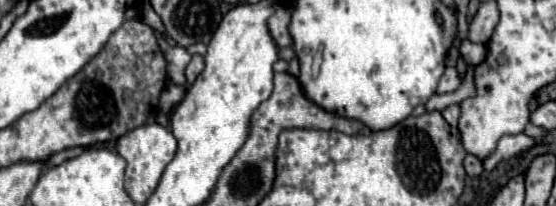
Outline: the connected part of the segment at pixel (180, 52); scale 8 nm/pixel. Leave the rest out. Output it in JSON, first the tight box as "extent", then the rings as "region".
{"extent":[155,31,191,85],"region":[[[155,31],[155,36],[163,55],[165,55],[165,59],[167,59],[167,75],[169,75],[169,79],[175,85],[187,85],[187,81],[185,81],[185,67],[187,67],[191,55],[187,53],[185,47],[169,45],[157,31]]]}

